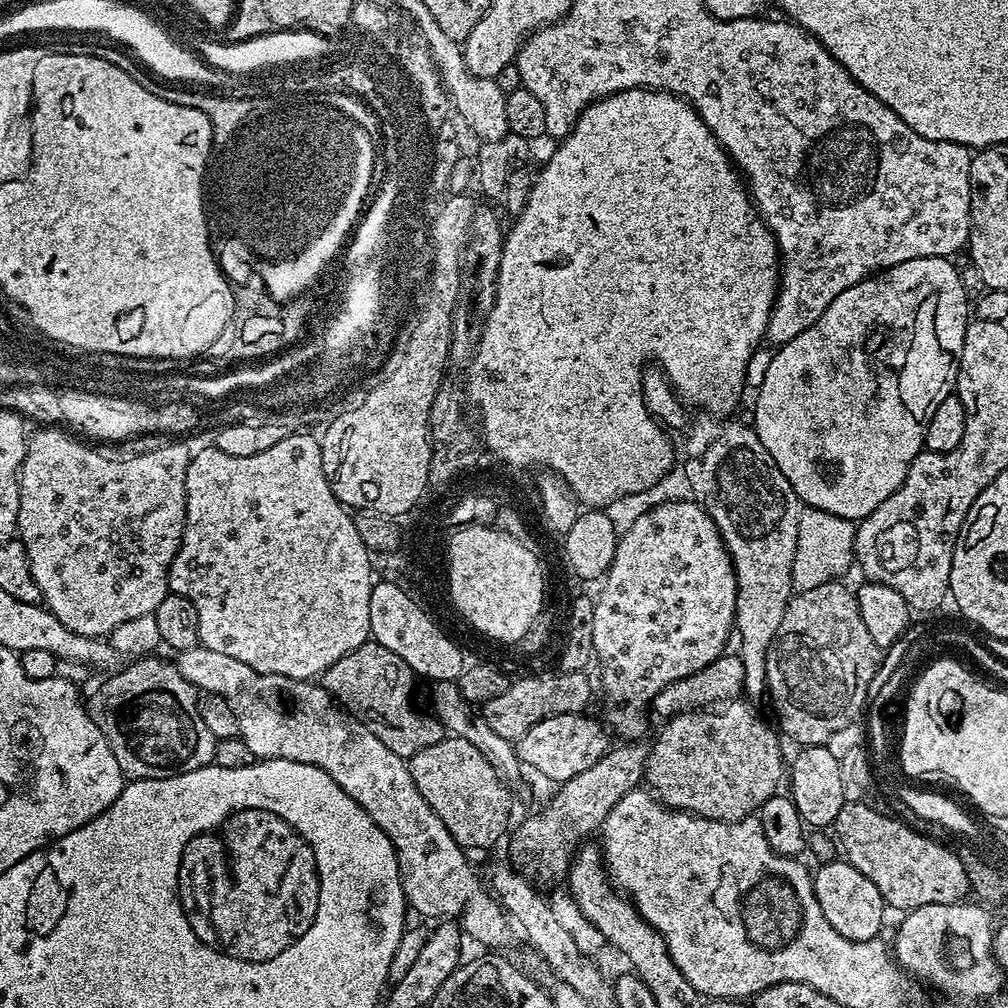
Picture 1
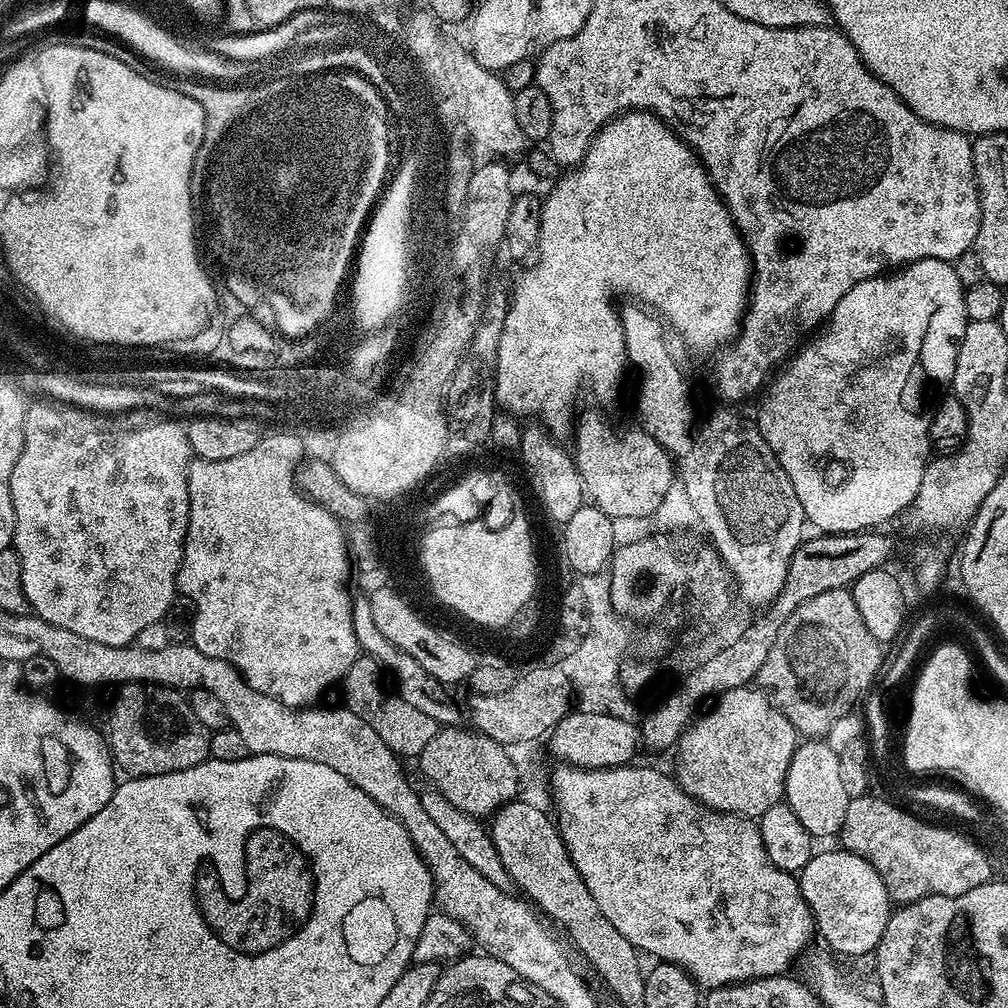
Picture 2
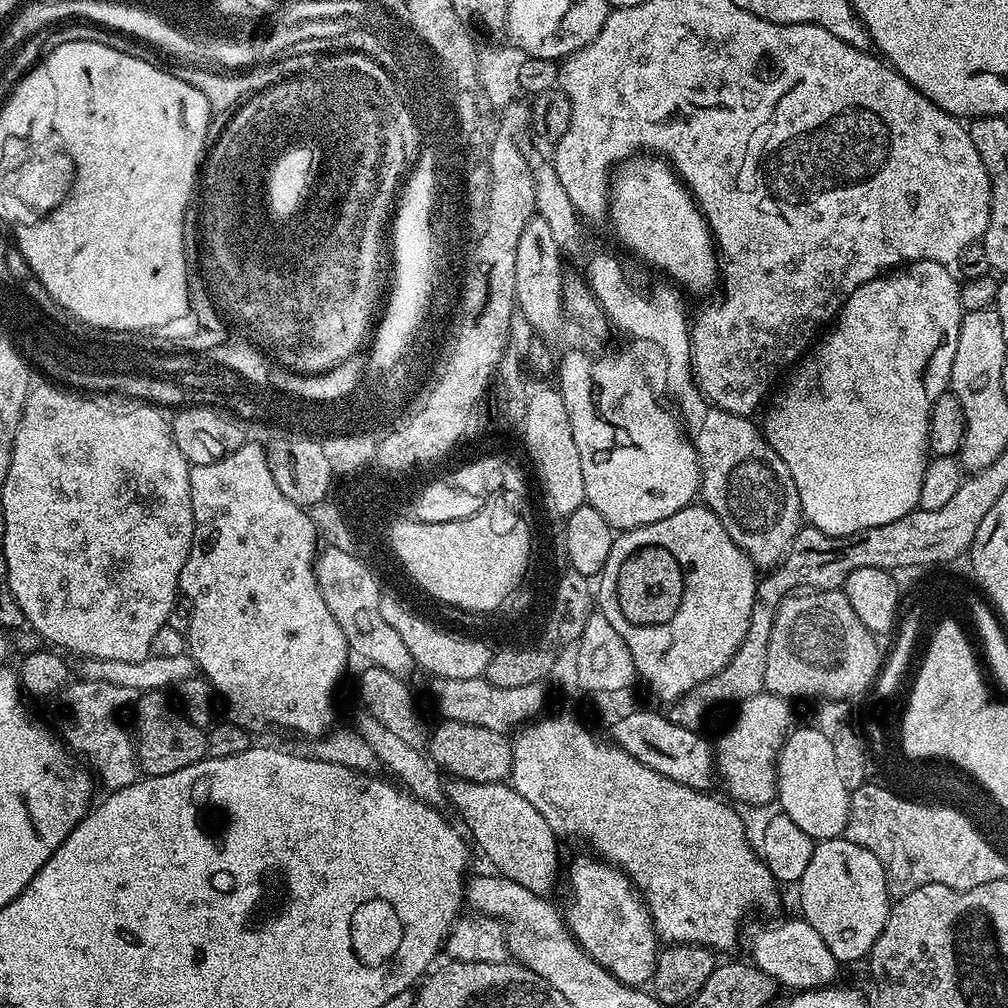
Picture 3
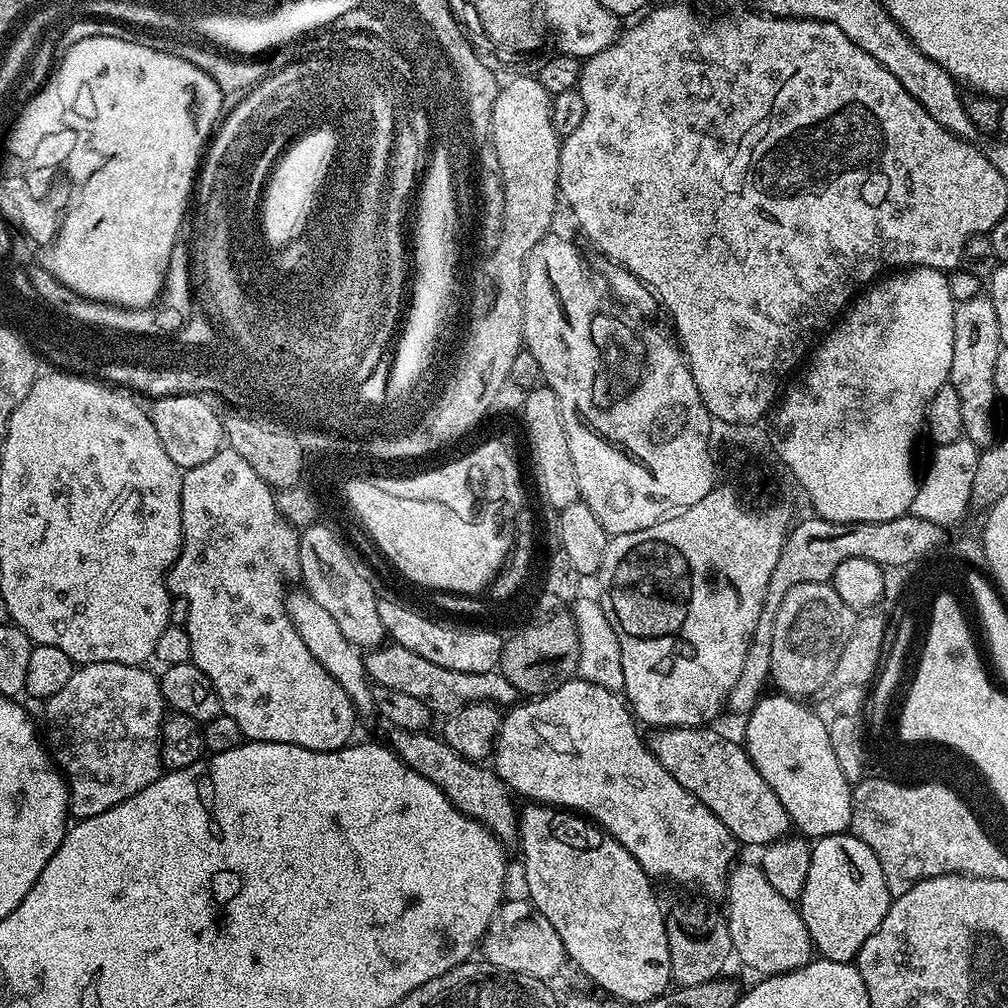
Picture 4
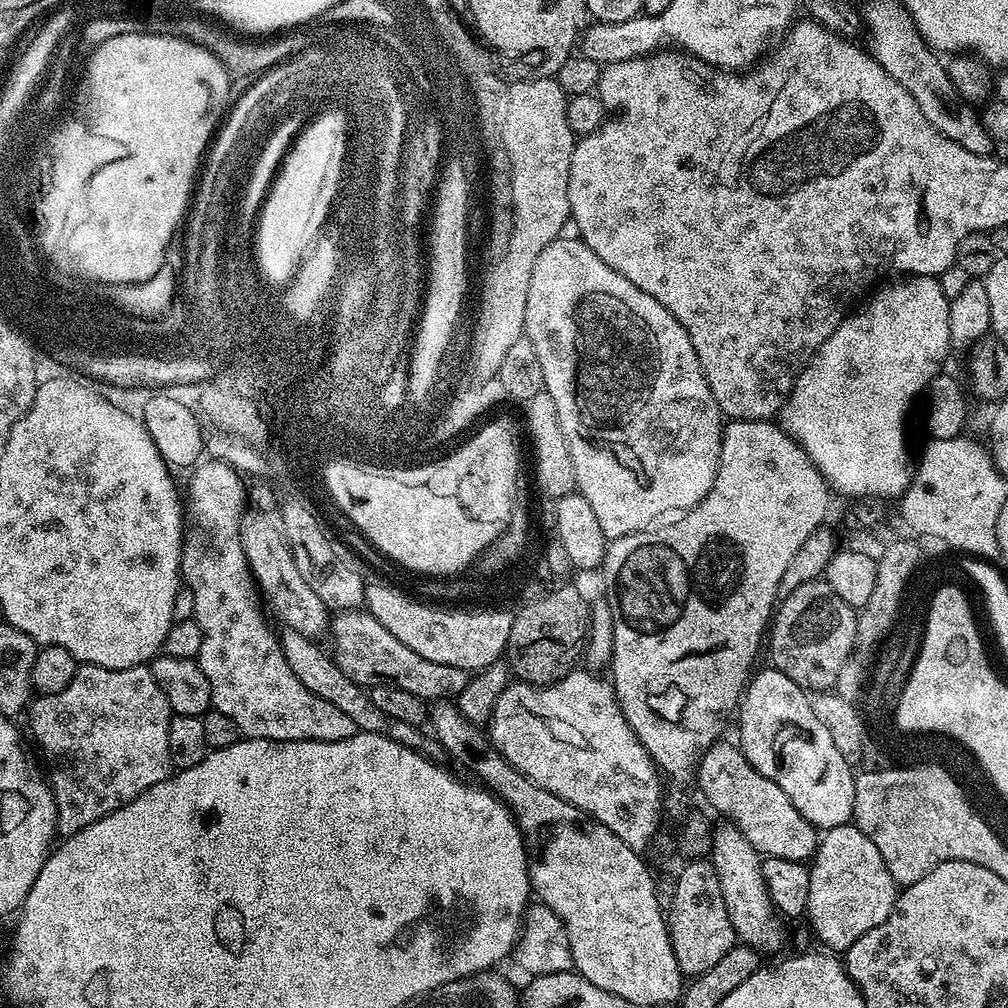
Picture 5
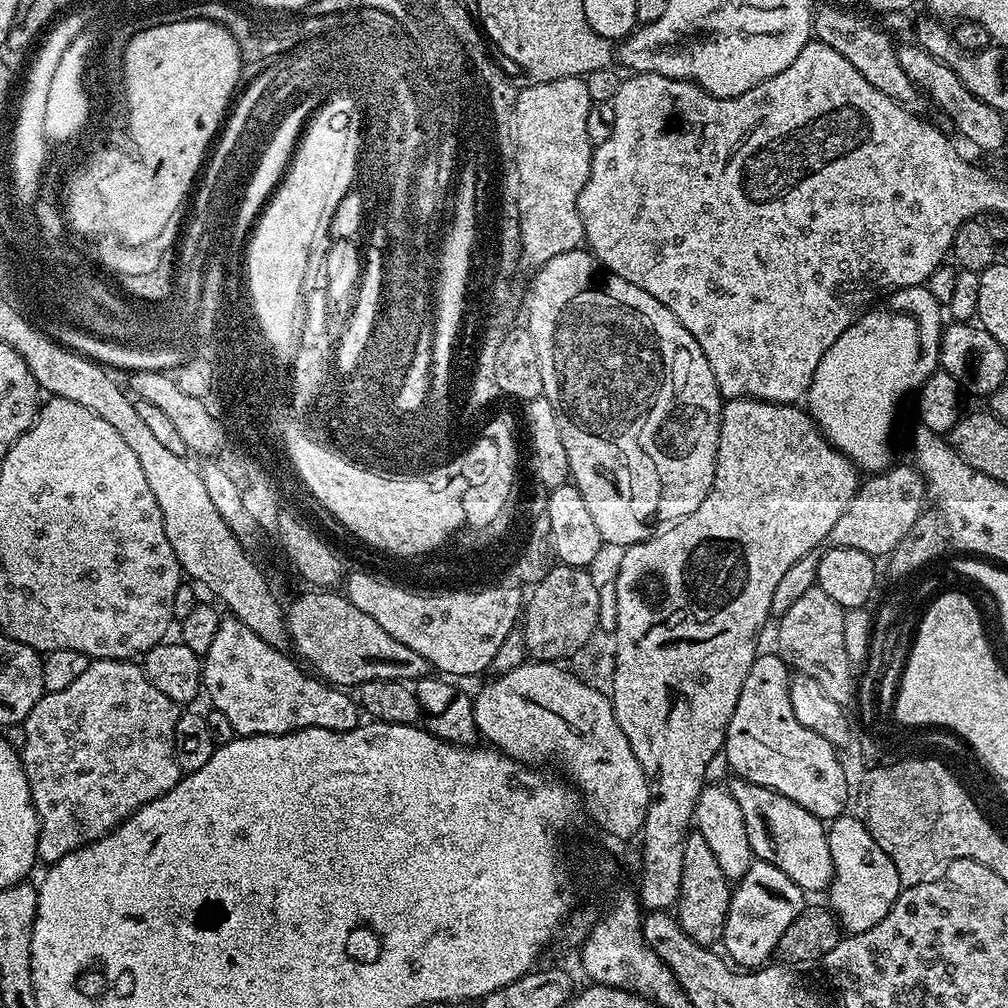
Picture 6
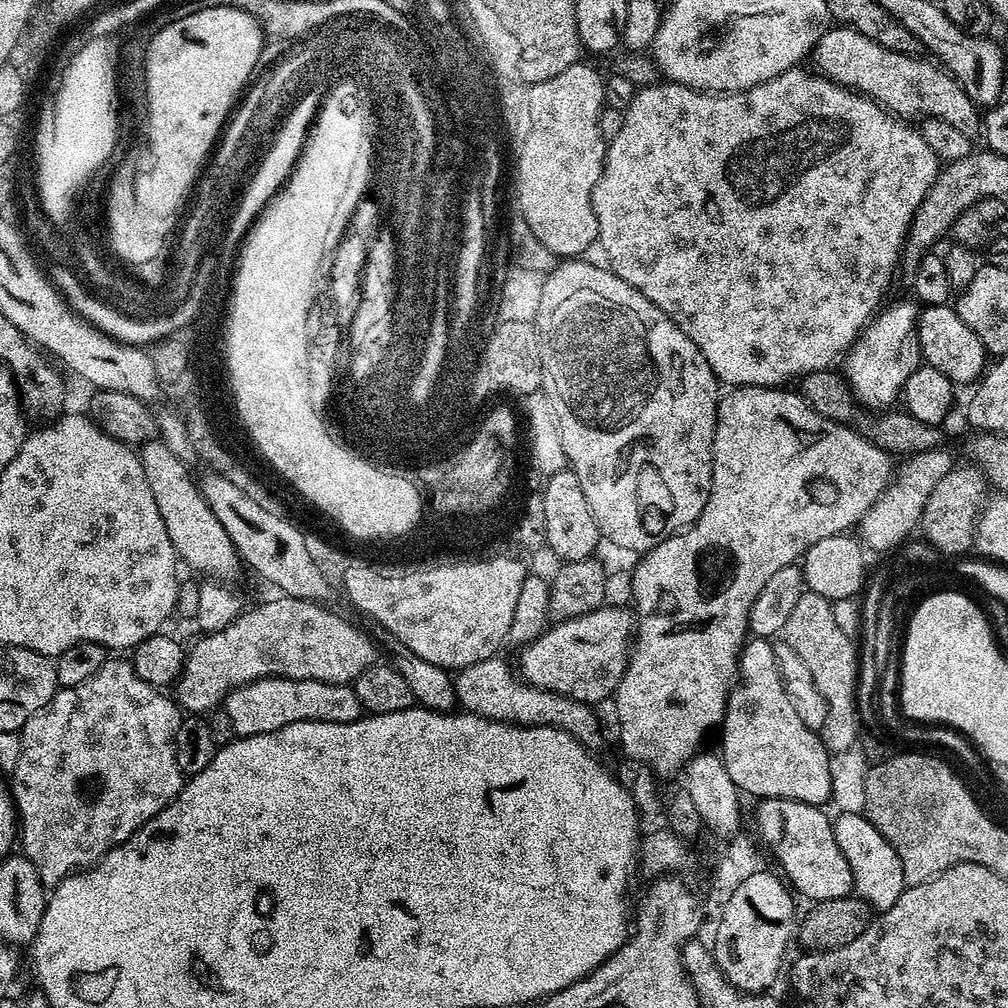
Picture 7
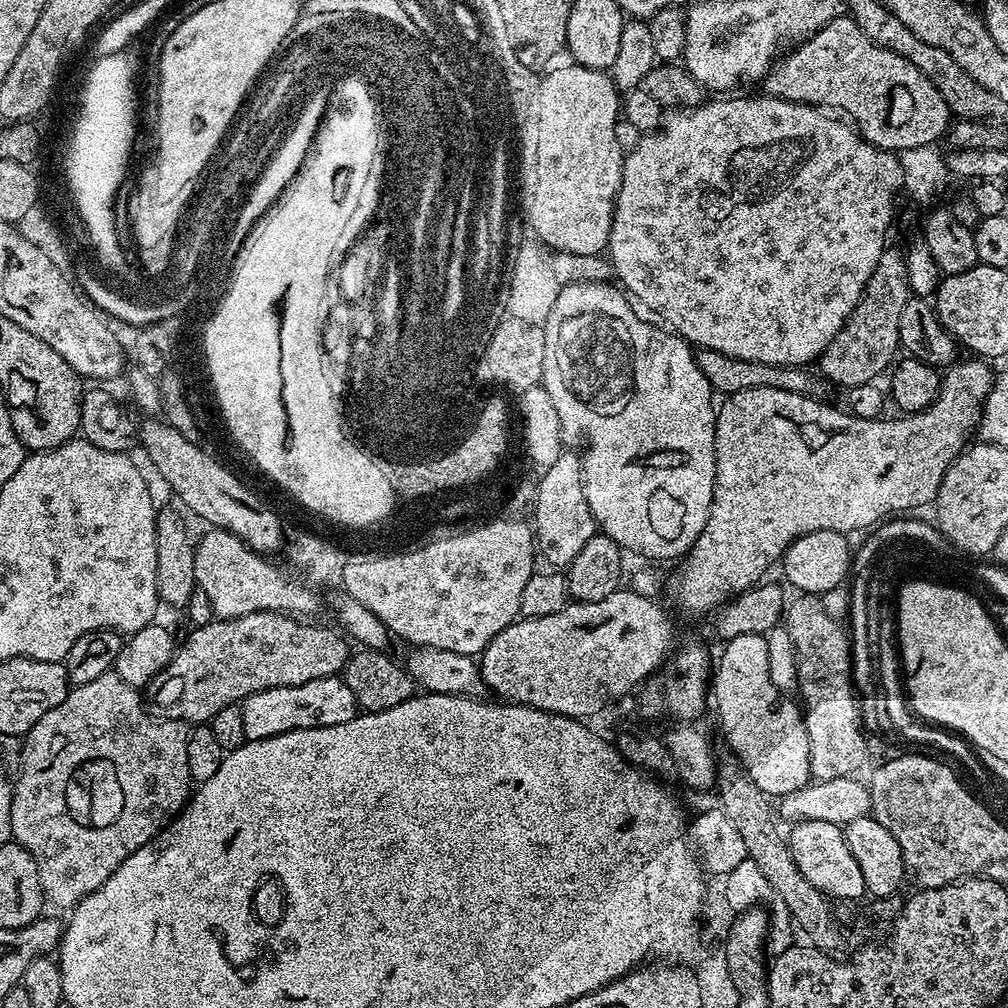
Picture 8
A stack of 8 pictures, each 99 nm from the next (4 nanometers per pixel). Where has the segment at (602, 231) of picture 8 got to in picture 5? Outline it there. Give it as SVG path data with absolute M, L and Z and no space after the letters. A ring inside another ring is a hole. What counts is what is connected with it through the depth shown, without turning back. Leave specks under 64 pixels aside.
M554 78L548 80L520 80L517 84L507 85L508 117L504 123L504 140L507 140L508 152L512 152L512 164L516 164L516 232L507 240L510 244L505 265L500 264L484 288L484 316L480 316L480 336L476 336L476 364L483 374L496 368L498 363L506 362L510 346L524 336L526 322L526 294L530 294L530 274L534 274L534 262L538 254L550 246L550 242L561 239L564 227L569 227L570 210L570 160L574 158L574 146L577 135L572 132L567 120L567 106L570 97L558 86Z

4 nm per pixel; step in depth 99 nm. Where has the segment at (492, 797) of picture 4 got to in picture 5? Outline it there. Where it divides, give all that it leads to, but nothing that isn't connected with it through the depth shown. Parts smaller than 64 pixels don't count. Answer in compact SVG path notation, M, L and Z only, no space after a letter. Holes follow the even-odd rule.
M284 628L279 633L279 637L282 654L286 654L286 662L290 662L290 670L294 670L294 678L298 678L298 682L302 682L302 686L306 686L306 690L310 690L310 694L318 694L318 698L326 698L326 702L330 702L330 706L338 706L338 710L342 710L342 714L347 714L359 731L382 734L429 758L441 755L440 743L427 731L410 726L406 722L398 722L395 718L389 718L388 715L382 714L382 710L378 710L378 706L374 706L369 689L354 682L346 674L342 674L342 670L336 665L336 661L332 659L331 655L325 649L323 652L316 645L319 643L316 643L311 637L298 634L298 630L289 628Z

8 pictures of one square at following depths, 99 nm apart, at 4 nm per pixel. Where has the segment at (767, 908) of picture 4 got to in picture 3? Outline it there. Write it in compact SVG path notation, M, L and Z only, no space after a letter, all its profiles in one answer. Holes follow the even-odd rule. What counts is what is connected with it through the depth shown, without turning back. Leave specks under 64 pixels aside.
M803 918L797 920L780 920L769 928L764 928L752 940L751 963L760 968L770 978L776 980L777 985L784 984L788 990L807 990L810 988L827 988L837 983L836 975L842 968L841 961L830 954L830 946L822 942L818 930L810 926Z

